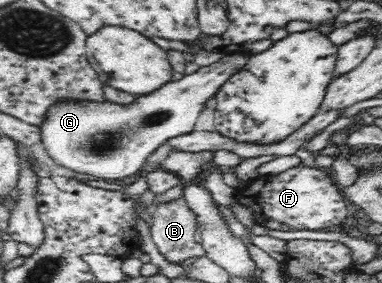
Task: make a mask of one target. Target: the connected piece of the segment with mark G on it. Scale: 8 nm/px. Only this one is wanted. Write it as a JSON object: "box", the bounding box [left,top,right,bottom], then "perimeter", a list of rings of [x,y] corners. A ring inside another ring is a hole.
{"box":[41,50,251,179],"perimeter":[[[249,50],[224,54],[219,61],[200,67],[191,74],[185,74],[177,81],[171,80],[159,89],[147,95],[136,96],[134,102],[127,105],[105,100],[102,102],[89,100],[61,100],[53,104],[45,114],[41,123],[41,143],[43,150],[59,167],[66,168],[71,173],[87,173],[97,179],[123,179],[137,177],[145,169],[147,157],[168,139],[193,133],[199,114],[205,109],[205,102],[219,91],[220,87],[247,63],[251,57]]]}

